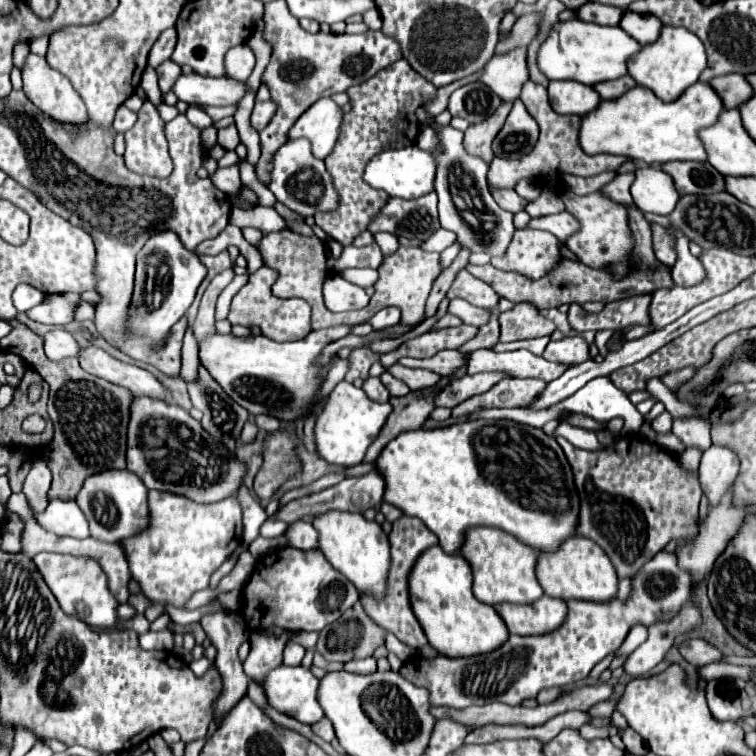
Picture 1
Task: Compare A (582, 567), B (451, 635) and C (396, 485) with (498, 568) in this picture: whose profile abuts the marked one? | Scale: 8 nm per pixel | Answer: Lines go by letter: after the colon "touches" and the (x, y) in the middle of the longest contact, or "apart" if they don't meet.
A: touches (535, 574)
B: touches (471, 582)
C: touches (500, 530)

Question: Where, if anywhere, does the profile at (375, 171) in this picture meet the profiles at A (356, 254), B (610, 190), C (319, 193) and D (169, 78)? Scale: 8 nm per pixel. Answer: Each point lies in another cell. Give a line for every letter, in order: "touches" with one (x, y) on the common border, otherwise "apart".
A: apart
B: apart
C: apart
D: apart

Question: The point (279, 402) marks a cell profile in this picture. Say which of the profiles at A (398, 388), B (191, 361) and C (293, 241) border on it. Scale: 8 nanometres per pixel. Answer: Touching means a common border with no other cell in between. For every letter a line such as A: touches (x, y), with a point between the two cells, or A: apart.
A: apart
B: touches (197, 354)
C: touches (334, 326)

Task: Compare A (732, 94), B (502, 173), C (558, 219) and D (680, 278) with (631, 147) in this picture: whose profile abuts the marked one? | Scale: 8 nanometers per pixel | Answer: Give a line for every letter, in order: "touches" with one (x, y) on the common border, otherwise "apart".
A: touches (716, 94)
B: touches (596, 153)
C: apart
D: apart

